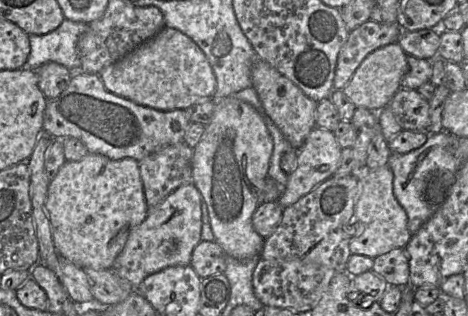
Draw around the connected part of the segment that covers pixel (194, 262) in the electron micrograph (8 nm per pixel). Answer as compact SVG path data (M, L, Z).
M200 241L194 248L190 266L201 278L223 274L226 269L226 255L215 241Z

